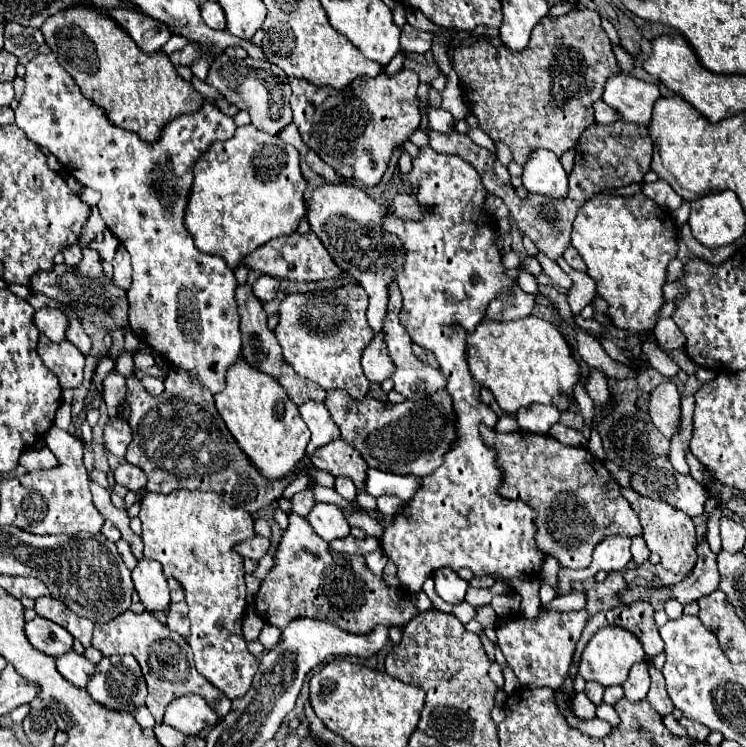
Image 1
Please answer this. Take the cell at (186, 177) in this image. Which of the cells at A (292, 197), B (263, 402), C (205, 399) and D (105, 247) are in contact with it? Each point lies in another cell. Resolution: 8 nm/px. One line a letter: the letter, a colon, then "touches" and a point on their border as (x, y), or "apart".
A: touches (189, 199)
B: touches (224, 375)
C: touches (195, 376)
D: touches (114, 235)

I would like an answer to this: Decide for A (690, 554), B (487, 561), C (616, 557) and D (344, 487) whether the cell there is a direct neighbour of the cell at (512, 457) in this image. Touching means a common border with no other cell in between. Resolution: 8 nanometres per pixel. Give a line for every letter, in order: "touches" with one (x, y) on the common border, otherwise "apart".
A: touches (632, 509)
B: touches (503, 483)
C: touches (601, 540)
D: apart

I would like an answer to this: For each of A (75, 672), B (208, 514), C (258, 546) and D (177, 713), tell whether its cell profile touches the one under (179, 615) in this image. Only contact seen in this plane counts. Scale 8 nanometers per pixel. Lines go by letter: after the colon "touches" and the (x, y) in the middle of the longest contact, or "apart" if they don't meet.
A: apart
B: touches (188, 619)
C: apart
D: apart

